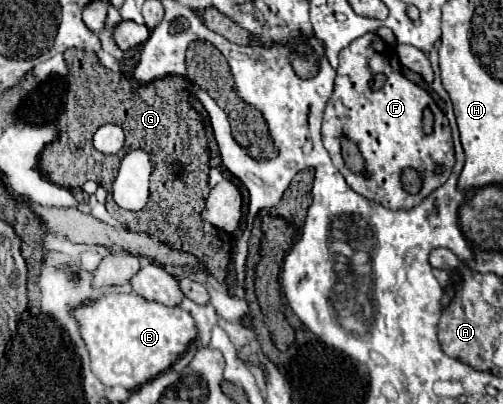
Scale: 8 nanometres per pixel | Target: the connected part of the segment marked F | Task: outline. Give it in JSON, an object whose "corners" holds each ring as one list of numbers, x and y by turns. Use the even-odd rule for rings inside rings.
{"corners":[[376,33,362,35,352,41,344,51,340,51,340,67,334,83,334,93,326,105,322,121,322,141,328,149,334,165,344,175,346,183,366,199,386,205,388,209,412,209,434,189,446,183,454,167,454,147,450,125,446,115,438,109,434,99,418,85,408,81,400,71,400,61,392,45,384,43],[374,73,386,75,386,85,378,91,370,91,368,81],[430,109,434,113,434,133,426,135,422,131,422,111],[346,133,358,145,366,173,354,173,346,167,340,153,340,135],[442,163,444,173,434,175,434,167],[404,167,414,167,422,177,422,189,410,195,402,189,400,171]]}

